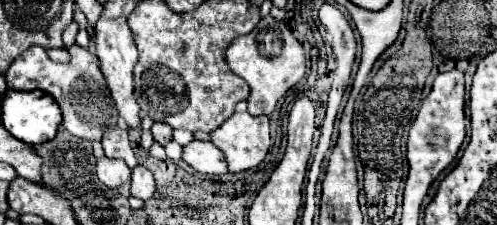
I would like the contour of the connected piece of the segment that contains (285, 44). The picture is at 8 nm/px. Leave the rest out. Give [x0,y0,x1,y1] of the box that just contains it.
[226,16,304,116]

